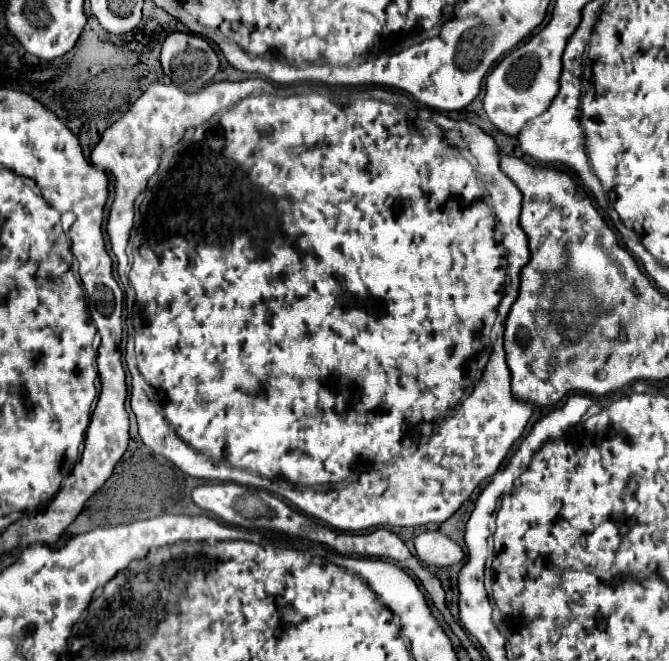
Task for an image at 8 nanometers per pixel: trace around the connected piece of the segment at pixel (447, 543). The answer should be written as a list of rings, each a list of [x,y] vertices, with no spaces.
[[[424,532],[414,538],[414,548],[424,564],[452,566],[464,558],[462,548],[440,532]]]

